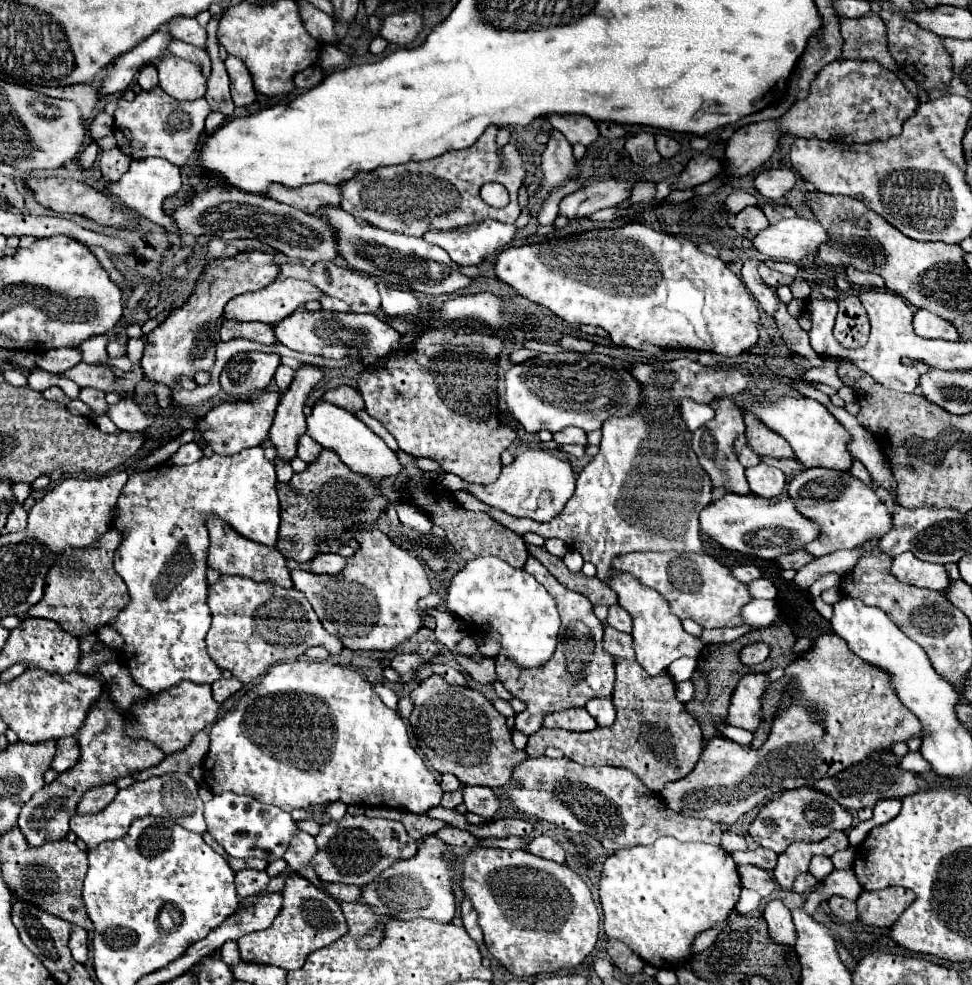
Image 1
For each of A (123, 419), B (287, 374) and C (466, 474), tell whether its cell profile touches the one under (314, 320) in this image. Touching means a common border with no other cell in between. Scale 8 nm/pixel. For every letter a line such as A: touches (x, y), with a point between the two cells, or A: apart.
A: apart
B: apart
C: touches (390, 354)

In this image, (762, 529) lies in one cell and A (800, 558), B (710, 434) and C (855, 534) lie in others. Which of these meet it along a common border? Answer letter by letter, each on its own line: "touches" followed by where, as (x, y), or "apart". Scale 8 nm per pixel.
A: touches (789, 552)
B: touches (739, 494)
C: touches (809, 519)

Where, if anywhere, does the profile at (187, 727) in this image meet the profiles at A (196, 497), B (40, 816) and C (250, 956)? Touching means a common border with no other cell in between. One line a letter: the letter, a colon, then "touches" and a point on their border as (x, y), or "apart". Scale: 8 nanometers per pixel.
A: touches (179, 682)
B: touches (141, 738)
C: apart

